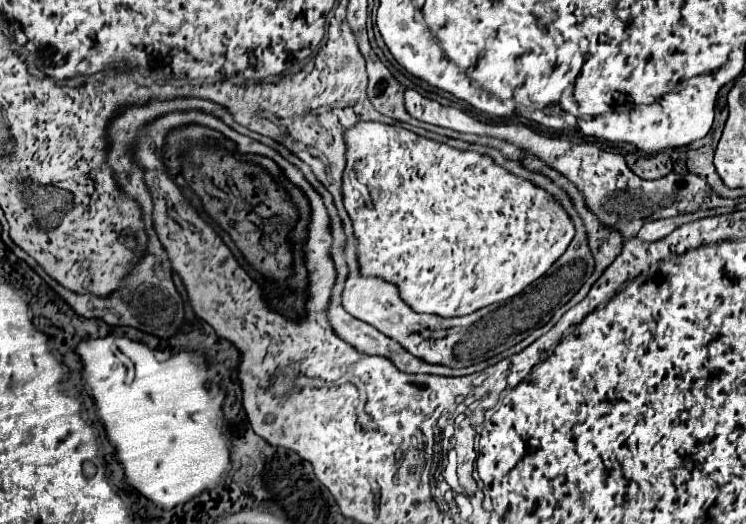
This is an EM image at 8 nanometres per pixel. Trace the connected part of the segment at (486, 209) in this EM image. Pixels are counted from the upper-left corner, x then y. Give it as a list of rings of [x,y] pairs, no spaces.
[[[359,121],[351,129],[345,131],[345,171],[343,171],[343,205],[349,211],[353,221],[353,231],[357,237],[357,263],[363,277],[379,277],[387,283],[393,283],[399,289],[399,297],[415,311],[415,313],[431,313],[439,317],[463,317],[477,309],[483,309],[491,303],[507,301],[519,295],[529,283],[539,279],[569,247],[575,237],[575,225],[565,213],[563,205],[545,189],[533,185],[531,181],[509,173],[501,165],[497,165],[489,155],[479,155],[475,151],[459,151],[445,143],[431,141],[427,137],[419,137],[409,129],[397,125],[385,125],[375,121]]]

